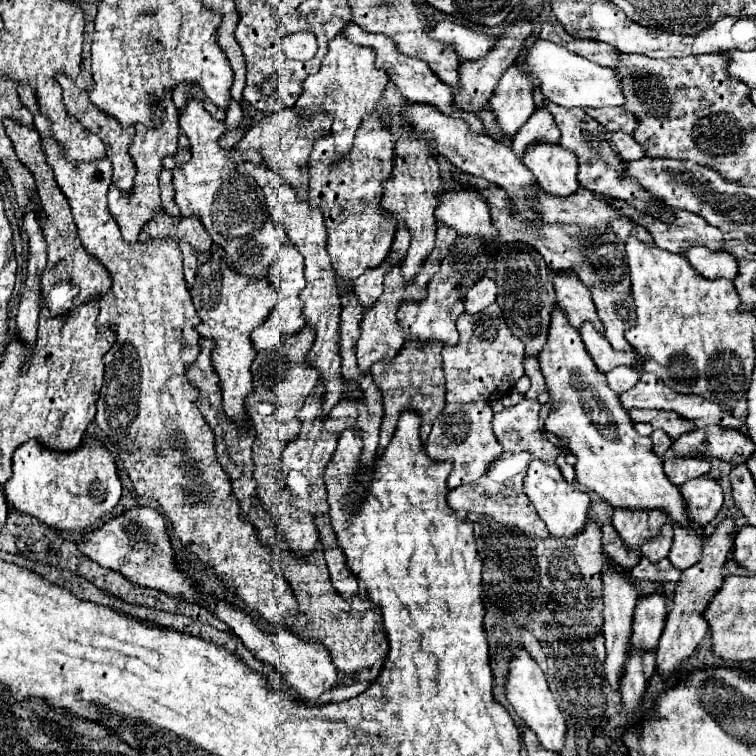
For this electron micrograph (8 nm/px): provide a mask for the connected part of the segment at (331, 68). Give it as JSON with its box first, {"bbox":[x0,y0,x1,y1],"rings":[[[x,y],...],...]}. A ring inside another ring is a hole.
{"bbox":[296,32,388,152],"rings":[[[342,32],[328,44],[328,54],[324,56],[322,60],[322,68],[314,74],[314,76],[308,76],[302,84],[302,94],[296,102],[296,108],[304,114],[308,112],[316,112],[316,110],[324,110],[324,112],[330,112],[334,116],[334,124],[332,124],[332,132],[334,132],[334,138],[336,138],[336,152],[346,152],[350,146],[352,146],[352,140],[354,140],[354,134],[362,122],[362,118],[376,106],[376,102],[380,100],[386,84],[388,84],[388,70],[384,68],[376,68],[376,52],[368,46],[360,46],[360,44],[354,44],[350,42]]]}

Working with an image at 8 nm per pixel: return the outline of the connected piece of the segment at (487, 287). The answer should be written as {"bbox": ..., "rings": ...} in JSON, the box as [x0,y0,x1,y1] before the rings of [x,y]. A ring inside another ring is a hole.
{"bbox":[464,276,498,314],"rings":[[[488,276],[484,280],[478,280],[472,288],[464,288],[464,304],[466,304],[466,314],[476,314],[484,310],[486,306],[494,304],[498,295],[496,282]]]}

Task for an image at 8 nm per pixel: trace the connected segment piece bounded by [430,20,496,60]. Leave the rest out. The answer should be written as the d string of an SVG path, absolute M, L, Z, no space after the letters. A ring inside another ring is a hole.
M442 20L434 24L430 36L446 44L452 44L462 60L476 60L484 56L484 52L488 52L488 48L492 48L492 44L496 42L496 38L492 36L486 36L472 28L464 28L450 20Z

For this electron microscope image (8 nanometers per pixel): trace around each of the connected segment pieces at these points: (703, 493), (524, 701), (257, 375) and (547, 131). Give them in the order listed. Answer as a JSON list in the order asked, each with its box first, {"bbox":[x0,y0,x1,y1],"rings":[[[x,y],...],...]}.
[{"bbox":[680,476,724,524],"rings":[[[708,476],[688,480],[680,488],[680,494],[684,496],[684,504],[686,504],[688,514],[694,520],[704,520],[706,518],[706,524],[716,518],[716,514],[722,508],[722,502],[724,502],[720,484],[712,478],[708,478]]]},{"bbox":[506,646,566,752],"rings":[[[520,646],[512,650],[512,658],[510,658],[510,666],[508,666],[508,676],[506,676],[506,698],[512,704],[514,712],[522,718],[522,722],[528,724],[536,732],[540,744],[546,750],[560,752],[560,748],[564,746],[564,736],[566,736],[566,722],[564,722],[556,702],[554,702],[552,692],[548,690],[548,684],[546,684],[542,668]]]},{"bbox":[246,326,320,556],"rings":[[[306,326],[292,336],[284,336],[280,348],[256,354],[250,366],[252,392],[246,398],[248,416],[252,418],[252,424],[256,428],[256,440],[252,444],[252,460],[256,466],[254,478],[258,482],[258,488],[256,488],[258,498],[262,506],[278,520],[284,536],[288,538],[290,548],[298,556],[308,556],[314,552],[318,544],[318,530],[314,526],[312,514],[306,514],[304,510],[290,504],[292,494],[282,476],[282,452],[288,446],[288,442],[298,434],[300,422],[296,420],[296,412],[302,408],[306,396],[318,384],[318,378],[320,378],[316,368],[306,364],[308,350],[312,348],[312,344],[314,344],[314,330]]]},{"bbox":[512,108,560,158],"rings":[[[538,108],[514,136],[512,150],[518,158],[522,158],[528,144],[532,144],[532,142],[552,144],[552,142],[558,142],[558,138],[560,138],[560,130],[558,130],[552,114],[546,108]]]}]

